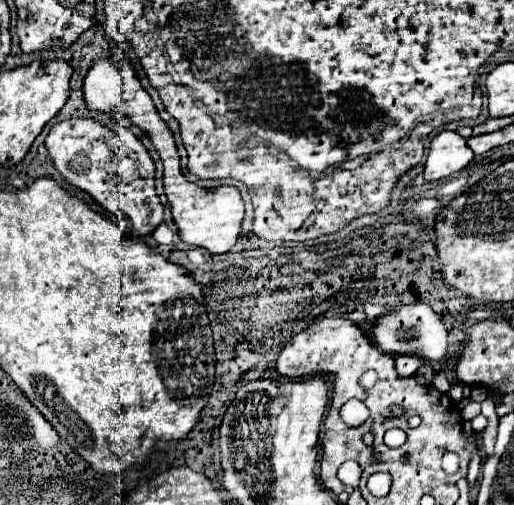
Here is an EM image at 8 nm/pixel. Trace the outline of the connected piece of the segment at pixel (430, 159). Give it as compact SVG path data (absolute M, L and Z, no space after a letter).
M443 130L431 140L423 176L425 180L441 180L463 170L471 160L473 150L467 146L467 140L457 132Z

